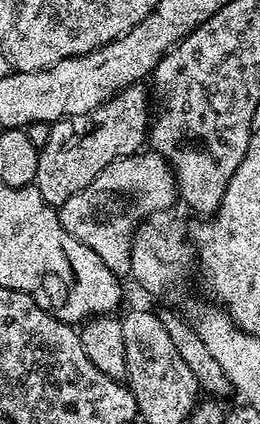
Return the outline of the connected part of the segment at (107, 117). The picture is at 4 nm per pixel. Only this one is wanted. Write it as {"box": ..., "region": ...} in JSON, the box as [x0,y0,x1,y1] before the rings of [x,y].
{"box":[34,83,150,207],"region":[[[140,83],[131,85],[93,110],[51,122],[50,139],[46,139],[46,147],[38,155],[38,175],[34,182],[46,203],[59,207],[70,199],[70,195],[78,195],[82,187],[94,183],[94,179],[98,179],[98,175],[106,171],[110,163],[145,148],[150,137],[150,93],[144,87]]]}

